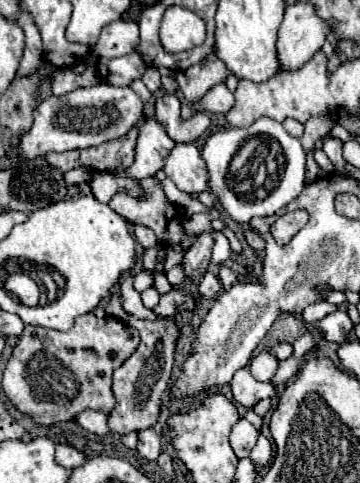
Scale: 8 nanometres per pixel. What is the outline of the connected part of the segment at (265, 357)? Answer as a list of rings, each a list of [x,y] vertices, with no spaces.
[[[261,352],[251,362],[251,374],[260,382],[270,382],[278,369],[278,360],[273,358],[269,352]]]

